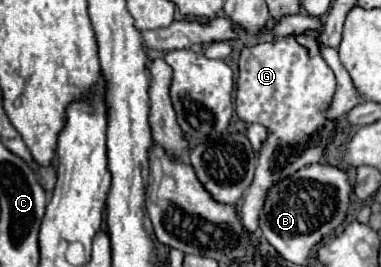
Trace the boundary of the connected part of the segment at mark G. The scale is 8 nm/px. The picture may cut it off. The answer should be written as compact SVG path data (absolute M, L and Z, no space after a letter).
M308 34L286 36L244 48L238 68L236 114L248 124L264 124L270 132L260 150L254 182L246 190L240 210L244 230L254 234L258 228L256 216L264 206L264 192L268 192L268 188L272 188L272 184L280 182L284 176L290 176L292 172L314 164L324 156L324 148L330 144L334 134L334 120L328 120L324 112L332 102L336 78L320 54L320 42Z

